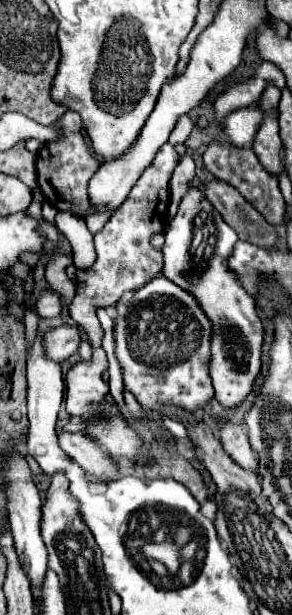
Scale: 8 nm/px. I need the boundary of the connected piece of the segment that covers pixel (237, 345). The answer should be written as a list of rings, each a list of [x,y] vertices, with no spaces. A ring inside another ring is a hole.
[[[192,180],[192,188],[182,198],[178,214],[170,220],[164,236],[164,276],[194,296],[202,312],[212,322],[212,356],[210,378],[216,392],[216,400],[224,408],[240,406],[252,392],[254,380],[260,372],[260,346],[264,342],[264,328],[256,314],[254,300],[242,286],[236,274],[228,268],[228,258],[238,240],[236,232],[222,222],[222,216],[204,198],[202,180]]]

